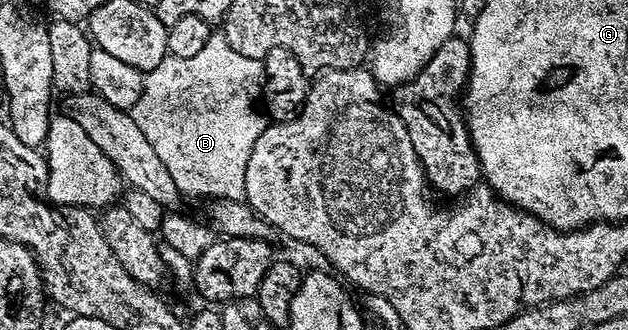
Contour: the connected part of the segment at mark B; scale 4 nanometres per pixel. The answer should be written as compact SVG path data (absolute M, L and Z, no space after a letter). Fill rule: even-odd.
M216 30L211 33L208 44L204 46L204 49L200 50L195 57L190 59L176 59L174 56L167 55L154 71L145 75L141 98L136 102L136 106L133 109L137 114L135 115L135 122L145 133L155 139L153 143L156 152L158 152L158 157L162 159L162 162L164 162L166 168L170 171L172 178L174 178L174 182L183 190L185 195L190 194L196 196L195 198L224 198L228 200L237 200L240 194L244 192L245 170L246 166L248 166L248 160L250 160L258 136L262 134L268 125L267 117L259 110L259 107L258 110L254 107L257 103L259 105L259 97L262 95L262 81L265 77L265 65L260 62L255 62L256 61L252 58L240 56L240 54L234 52L229 44L227 44L223 31ZM246 67L254 68L252 80L250 82L250 92L252 94L250 96L246 96Z

